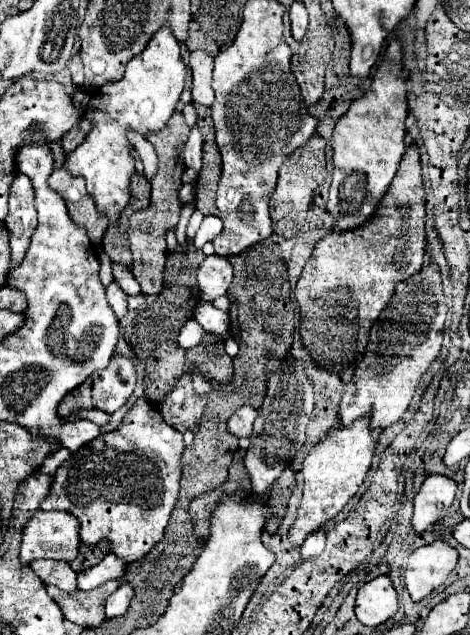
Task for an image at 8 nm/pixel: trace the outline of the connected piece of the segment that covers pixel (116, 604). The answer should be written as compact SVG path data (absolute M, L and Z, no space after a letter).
M123 583L113 595L109 595L109 599L105 603L105 615L107 615L107 619L125 615L131 597L133 597L133 587L129 583Z

